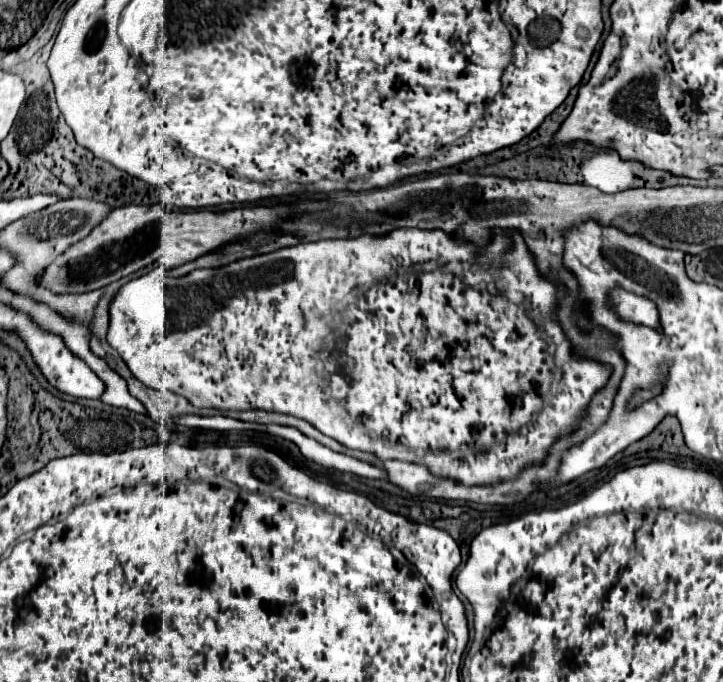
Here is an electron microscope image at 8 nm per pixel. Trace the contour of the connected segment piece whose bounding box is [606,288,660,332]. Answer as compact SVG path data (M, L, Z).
M612 288L608 292L606 302L620 316L620 320L634 322L634 324L640 324L640 326L660 332L658 310L650 298L640 298L640 296L634 296L622 288Z

